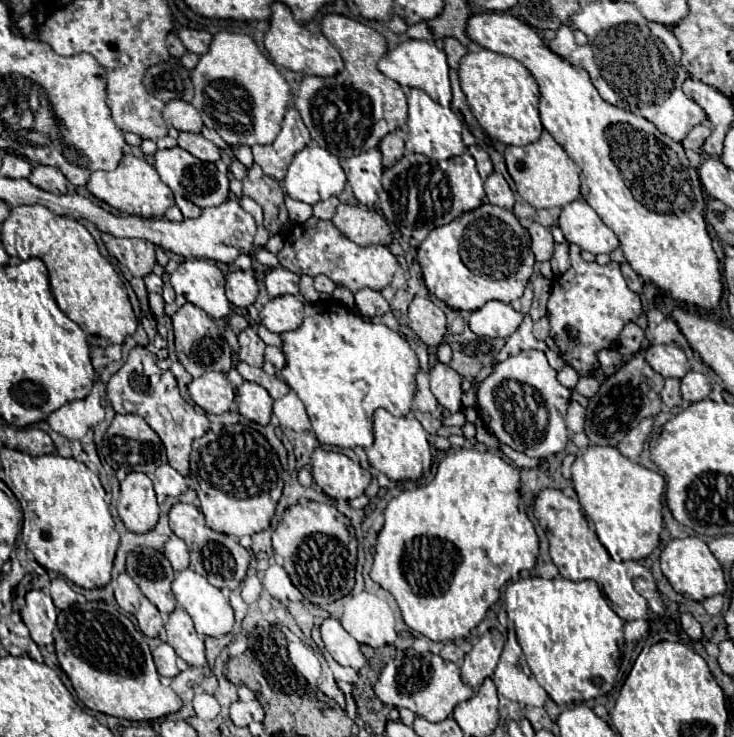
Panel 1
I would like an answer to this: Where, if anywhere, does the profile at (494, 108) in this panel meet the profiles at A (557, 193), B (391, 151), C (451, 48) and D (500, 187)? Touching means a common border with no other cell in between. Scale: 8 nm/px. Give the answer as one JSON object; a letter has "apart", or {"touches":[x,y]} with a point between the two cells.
{"A":{"touches":[523,145]},"B":"apart","C":{"touches":[462,57]},"D":"apart"}

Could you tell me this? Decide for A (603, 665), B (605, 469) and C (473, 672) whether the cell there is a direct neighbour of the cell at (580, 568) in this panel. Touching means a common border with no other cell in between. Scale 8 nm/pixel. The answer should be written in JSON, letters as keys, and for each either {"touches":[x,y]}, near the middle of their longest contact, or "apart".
{"A":{"touches":[601,592]},"B":{"touches":[600,540]},"C":"apart"}

